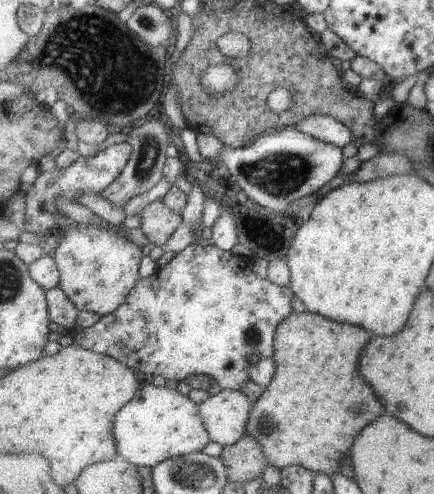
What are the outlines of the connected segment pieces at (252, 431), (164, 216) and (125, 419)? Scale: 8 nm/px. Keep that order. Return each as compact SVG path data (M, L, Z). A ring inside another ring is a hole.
M307 310L302 313L293 313L278 326L276 334L277 376L273 378L269 388L265 388L260 398L254 402L247 425L247 434L254 436L264 448L271 465L280 469L291 465L301 465L317 473L334 475L341 470L341 460L351 446L359 432L377 420L385 406L375 396L375 390L359 372L361 352L367 348L371 334L353 324L341 324L319 316Z
M162 200L149 203L139 215L142 218L140 228L151 246L164 247L184 222L184 216L173 212Z
M146 380L133 401L115 417L114 435L118 454L138 467L151 467L163 461L201 452L212 441L198 404L176 389L153 386Z

